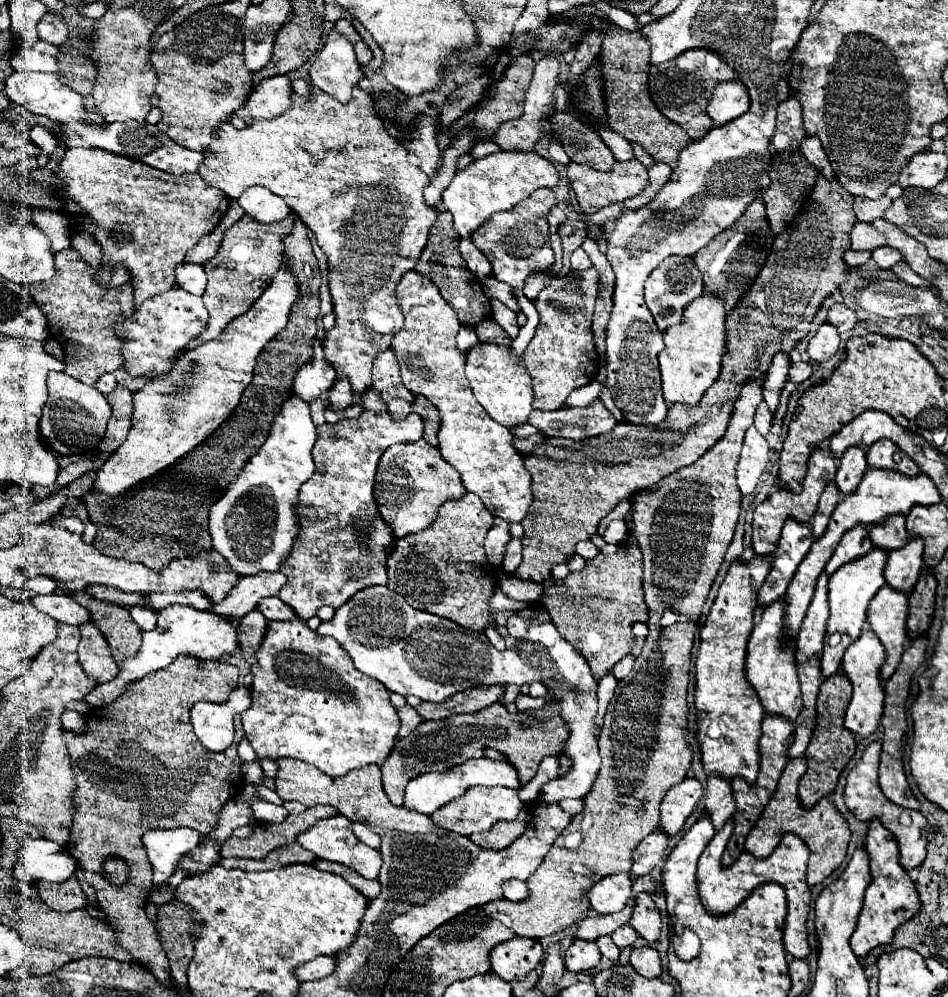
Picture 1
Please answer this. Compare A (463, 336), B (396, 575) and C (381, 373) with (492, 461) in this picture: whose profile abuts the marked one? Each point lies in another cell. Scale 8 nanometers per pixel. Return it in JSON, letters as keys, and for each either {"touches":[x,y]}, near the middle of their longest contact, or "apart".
{"A":{"touches":[456,342]},"B":{"touches":[482,502]},"C":{"touches":[400,373]}}

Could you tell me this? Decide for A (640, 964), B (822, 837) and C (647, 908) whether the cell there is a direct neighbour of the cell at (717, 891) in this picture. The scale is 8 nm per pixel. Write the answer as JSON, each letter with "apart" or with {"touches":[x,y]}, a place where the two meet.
{"A":"apart","B":{"touches":[779,843]},"C":"apart"}

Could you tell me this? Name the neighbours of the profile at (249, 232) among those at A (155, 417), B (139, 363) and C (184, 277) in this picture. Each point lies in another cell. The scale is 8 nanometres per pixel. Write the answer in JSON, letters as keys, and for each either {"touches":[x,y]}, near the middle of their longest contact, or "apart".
{"A":{"touches":[249,308]},"B":{"touches":[208,314]},"C":{"touches":[206,281]}}

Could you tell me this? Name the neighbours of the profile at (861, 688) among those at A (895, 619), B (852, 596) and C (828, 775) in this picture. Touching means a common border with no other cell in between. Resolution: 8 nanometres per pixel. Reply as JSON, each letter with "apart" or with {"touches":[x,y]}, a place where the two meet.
{"A":{"touches":[881,645]},"B":{"touches":[851,644]},"C":{"touches":[847,705]}}

